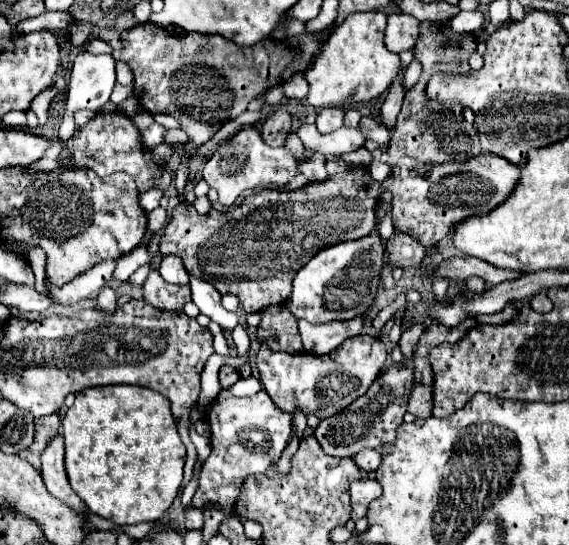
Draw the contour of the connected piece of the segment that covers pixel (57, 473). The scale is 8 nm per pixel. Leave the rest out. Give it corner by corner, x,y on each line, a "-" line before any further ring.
61,431
47,443
45,453
41,453
41,469
39,471
41,471
41,477
45,481
47,491
51,495
61,499
63,503
73,507
75,511
87,513
85,503
69,487
67,475
65,475
65,467
63,467
63,435
61,435

